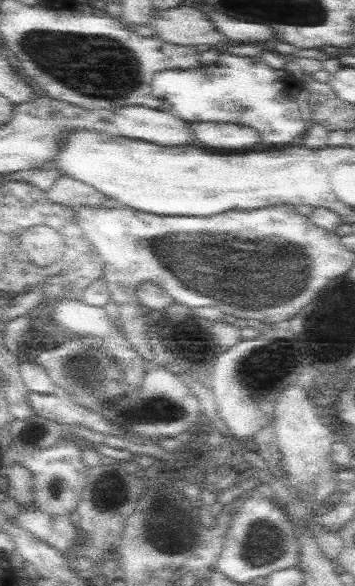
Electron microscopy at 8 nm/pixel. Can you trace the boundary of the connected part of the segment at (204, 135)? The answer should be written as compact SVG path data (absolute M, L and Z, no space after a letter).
M189 123L195 141L209 148L251 148L261 142L261 134L255 128L233 123Z

